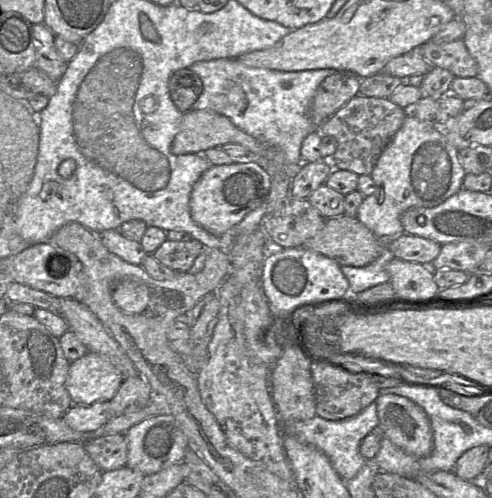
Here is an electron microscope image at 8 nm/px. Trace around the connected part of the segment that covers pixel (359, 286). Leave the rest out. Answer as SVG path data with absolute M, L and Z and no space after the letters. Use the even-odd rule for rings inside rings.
M386 242L382 254L374 262L364 267L341 266L343 274L349 281L351 296L376 285L390 282L386 265L394 258Z

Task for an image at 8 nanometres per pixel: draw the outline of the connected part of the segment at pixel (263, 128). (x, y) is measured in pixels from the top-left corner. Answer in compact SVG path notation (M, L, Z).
M219 58L194 63L190 68L203 83L203 92L192 110L209 110L226 116L230 121L254 137L256 140L279 148L285 155L286 164L282 168L291 179L298 173L302 164L301 146L305 137L316 130L309 110L314 95L321 82L338 72L335 69L315 69L303 71L276 71L264 68L248 67L236 58Z

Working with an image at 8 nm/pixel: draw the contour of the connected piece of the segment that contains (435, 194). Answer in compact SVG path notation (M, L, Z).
M408 112L401 128L372 170L371 177L376 184L376 191L364 198L356 217L381 240L396 238L405 233L400 221L403 212L412 207L433 208L442 204L462 189L465 175L466 172L459 162L458 150L447 142L439 126L429 121L421 121Z

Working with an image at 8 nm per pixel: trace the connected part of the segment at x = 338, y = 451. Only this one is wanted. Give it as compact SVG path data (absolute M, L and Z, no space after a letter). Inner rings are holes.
M376 401L369 404L358 414L342 419L327 420L315 415L303 421L280 420L282 432L295 436L300 442L316 447L329 459L333 469L344 480L348 481L356 476L367 461L359 452L361 441L371 432L378 431L379 419Z

